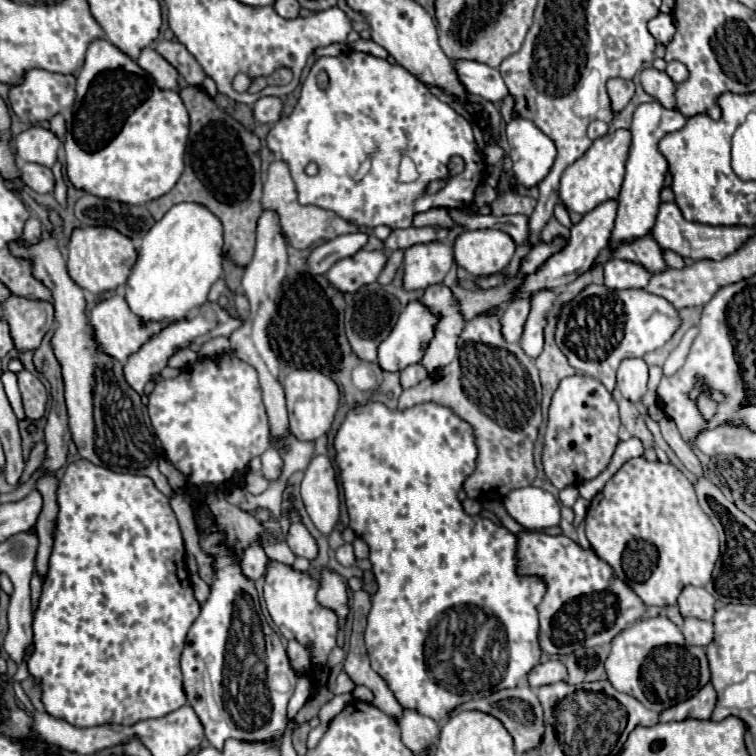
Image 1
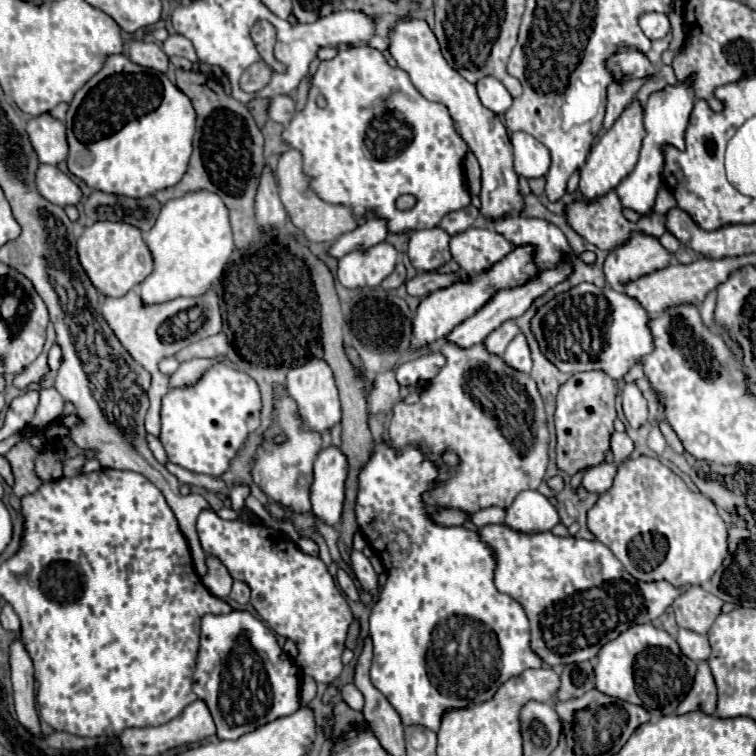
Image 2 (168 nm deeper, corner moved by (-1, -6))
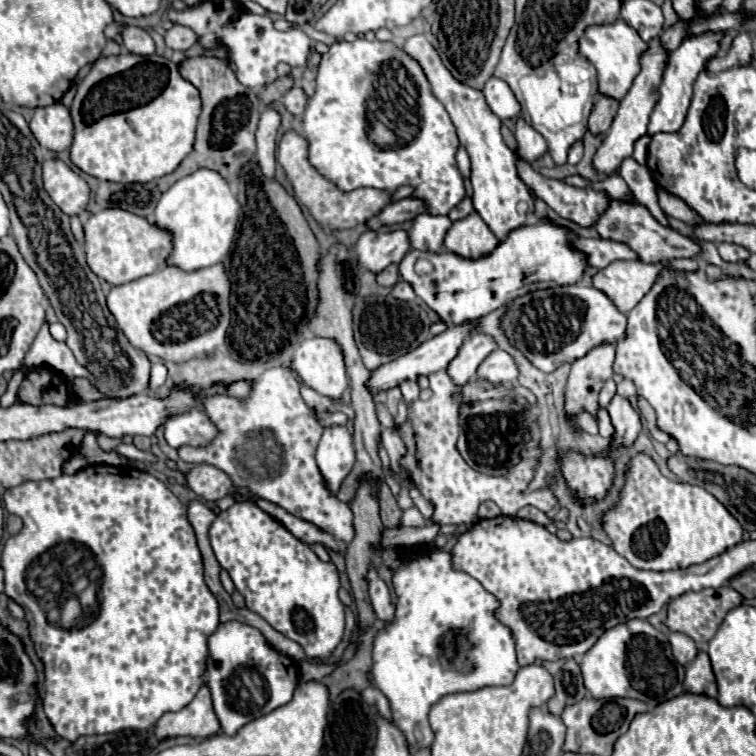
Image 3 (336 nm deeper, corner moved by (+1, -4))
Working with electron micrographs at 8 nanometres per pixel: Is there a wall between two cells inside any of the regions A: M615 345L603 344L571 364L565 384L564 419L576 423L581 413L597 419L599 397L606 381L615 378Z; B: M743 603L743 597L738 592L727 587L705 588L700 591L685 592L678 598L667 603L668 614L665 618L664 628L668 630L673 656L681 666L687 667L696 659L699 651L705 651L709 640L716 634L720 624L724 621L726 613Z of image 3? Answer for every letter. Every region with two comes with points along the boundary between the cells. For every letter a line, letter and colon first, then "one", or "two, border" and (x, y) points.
A: one
B: two, border (668, 631), (674, 630), (685, 633), (700, 649)

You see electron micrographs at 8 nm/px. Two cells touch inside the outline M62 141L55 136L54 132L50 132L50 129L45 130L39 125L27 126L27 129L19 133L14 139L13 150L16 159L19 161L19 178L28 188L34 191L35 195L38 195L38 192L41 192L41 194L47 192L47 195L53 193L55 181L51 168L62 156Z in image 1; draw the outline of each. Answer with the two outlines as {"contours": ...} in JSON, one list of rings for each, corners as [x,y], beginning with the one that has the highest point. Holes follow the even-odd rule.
{"contours":[[[[32,125],[16,136],[13,150],[19,162],[52,168],[62,156],[62,141],[54,132],[50,132],[50,129],[45,130],[39,125]]],[[[19,162],[18,169],[20,180],[33,190],[35,195],[38,195],[38,192],[41,194],[47,192],[47,195],[53,193],[55,181],[51,168],[35,163]]]]}

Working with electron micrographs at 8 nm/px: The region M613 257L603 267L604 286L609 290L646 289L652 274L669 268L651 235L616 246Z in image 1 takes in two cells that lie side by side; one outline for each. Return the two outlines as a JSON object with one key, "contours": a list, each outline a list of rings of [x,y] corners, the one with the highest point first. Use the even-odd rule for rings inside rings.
{"contours":[[[[651,235],[632,243],[616,246],[613,257],[640,264],[650,274],[665,272],[669,268],[663,258],[662,250],[659,249]]],[[[616,257],[604,264],[603,273],[604,286],[609,290],[646,289],[652,276],[640,264]]]]}

